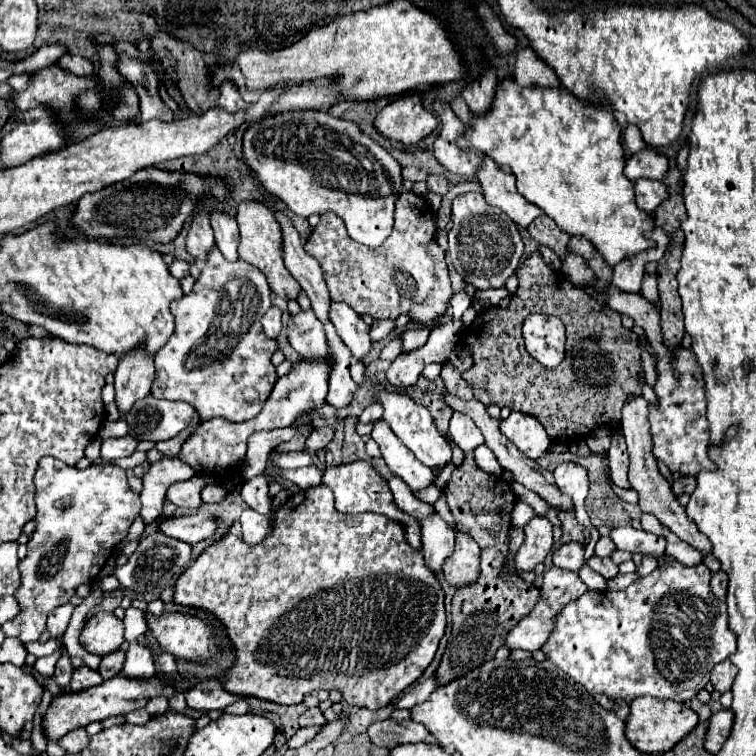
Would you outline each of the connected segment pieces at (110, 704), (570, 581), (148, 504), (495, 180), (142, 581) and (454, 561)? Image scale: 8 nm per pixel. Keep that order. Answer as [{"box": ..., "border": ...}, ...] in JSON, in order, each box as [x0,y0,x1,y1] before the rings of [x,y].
[{"box":[43,676,165,740],"border":[[[117,676],[111,680],[105,680],[103,684],[93,686],[89,690],[61,692],[59,696],[53,696],[51,704],[47,706],[47,712],[43,714],[43,734],[47,740],[59,740],[67,732],[85,728],[91,722],[99,722],[109,716],[123,716],[135,708],[145,708],[147,700],[161,692],[165,692],[165,686],[161,680],[139,682],[139,680],[127,680],[127,678],[117,678]]]},{"box":[503,566,587,652],"border":[[[553,566],[549,572],[545,572],[543,584],[541,584],[541,596],[539,596],[537,604],[533,606],[533,610],[531,610],[527,616],[523,616],[523,618],[507,632],[507,636],[505,636],[505,640],[503,640],[505,646],[511,648],[511,650],[513,650],[513,648],[521,648],[521,650],[529,650],[529,652],[539,650],[539,648],[543,646],[543,642],[549,638],[549,634],[551,634],[555,614],[557,614],[567,602],[579,598],[585,590],[587,590],[587,586],[581,582],[581,578],[579,578],[577,574]]]},{"box":[141,458,193,524],"border":[[[161,458],[159,462],[151,464],[149,472],[141,478],[143,480],[143,492],[141,492],[141,518],[147,524],[157,520],[163,512],[163,498],[167,488],[173,482],[189,480],[193,478],[193,470],[185,464],[181,464],[177,458]]]},{"box":[477,158,541,230],"border":[[[485,158],[481,164],[481,170],[477,172],[477,178],[483,186],[483,196],[489,206],[495,206],[503,210],[519,228],[527,230],[531,222],[541,216],[541,210],[527,202],[515,188],[515,176],[501,172],[499,166]]]},{"box":[113,532,191,598],"border":[[[155,532],[155,534],[147,536],[145,540],[141,540],[137,550],[129,558],[129,562],[125,566],[117,566],[113,570],[113,574],[121,582],[121,588],[133,590],[137,594],[157,592],[157,598],[159,598],[159,594],[165,588],[175,586],[177,578],[189,568],[189,564],[191,564],[191,546],[187,542],[181,542],[177,538],[171,538],[171,536],[165,536],[161,532]]]},{"box":[443,532,481,588],"border":[[[457,532],[455,534],[455,552],[449,558],[449,562],[445,562],[445,566],[443,566],[445,580],[455,588],[471,586],[479,578],[479,566],[481,566],[481,562],[479,562],[477,542],[473,538],[469,538],[469,534]]]}]

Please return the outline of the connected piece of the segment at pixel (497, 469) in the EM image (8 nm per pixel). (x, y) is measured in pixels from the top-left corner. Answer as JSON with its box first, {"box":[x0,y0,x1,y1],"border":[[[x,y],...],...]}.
{"box":[475,444,503,476],"border":[[[481,444],[481,446],[475,450],[475,462],[477,462],[477,466],[479,466],[483,472],[487,472],[487,474],[493,474],[493,476],[501,476],[501,474],[503,474],[503,468],[499,466],[497,458],[493,456],[493,452],[491,452],[485,444]]]}

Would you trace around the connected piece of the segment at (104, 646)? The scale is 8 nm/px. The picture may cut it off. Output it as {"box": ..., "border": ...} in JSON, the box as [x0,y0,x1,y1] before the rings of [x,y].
{"box":[79,612,123,654],"border":[[[97,612],[85,620],[79,642],[93,654],[111,654],[123,644],[123,622],[115,614]]]}

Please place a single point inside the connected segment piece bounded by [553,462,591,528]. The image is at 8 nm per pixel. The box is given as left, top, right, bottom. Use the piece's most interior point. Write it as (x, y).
(571, 478)

